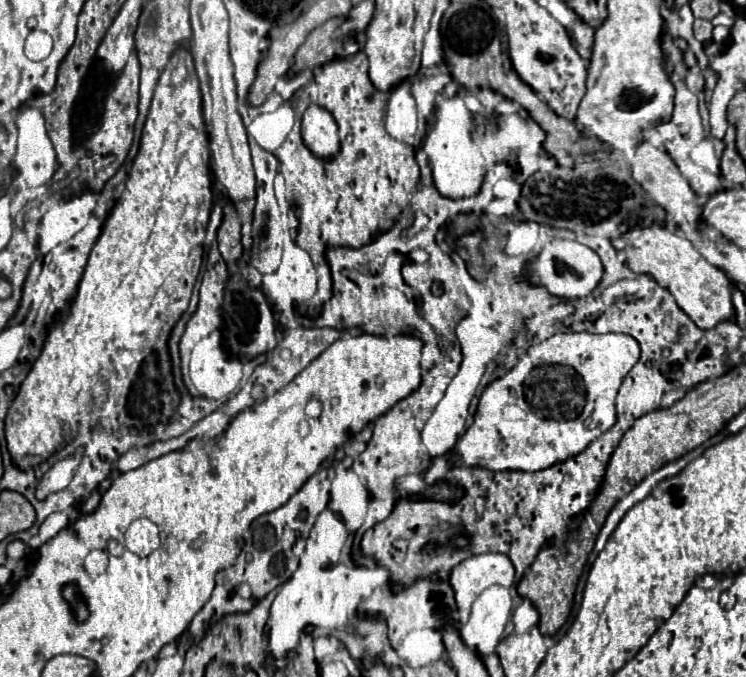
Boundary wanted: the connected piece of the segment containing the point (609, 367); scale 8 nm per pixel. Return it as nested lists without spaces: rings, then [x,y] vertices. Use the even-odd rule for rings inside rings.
[[[560,332],[544,342],[530,346],[520,360],[500,378],[492,380],[478,398],[478,410],[470,428],[462,434],[454,448],[456,464],[482,466],[494,472],[520,470],[536,472],[570,456],[580,454],[590,442],[594,442],[602,432],[616,424],[616,394],[630,372],[630,368],[640,360],[640,346],[630,334],[592,334],[592,332]],[[508,404],[520,404],[524,410],[522,420],[504,420],[502,410]]]

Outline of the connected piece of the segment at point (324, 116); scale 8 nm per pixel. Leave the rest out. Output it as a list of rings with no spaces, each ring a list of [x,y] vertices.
[[[310,104],[302,116],[300,128],[302,142],[320,160],[330,160],[338,152],[340,148],[338,126],[326,108]]]

